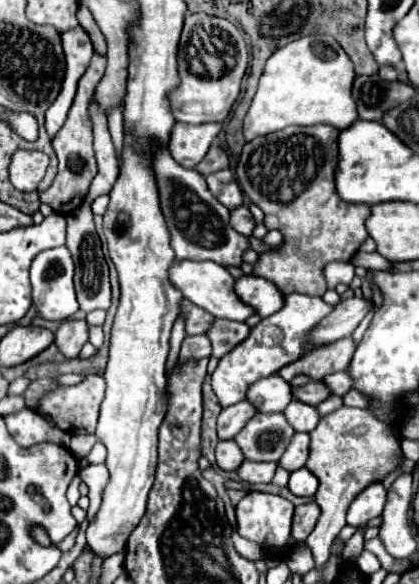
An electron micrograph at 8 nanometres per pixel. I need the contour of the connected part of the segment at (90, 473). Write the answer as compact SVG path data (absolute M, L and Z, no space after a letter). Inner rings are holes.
M106 463L102 465L88 465L84 469L80 469L80 477L82 481L90 487L90 493L88 493L88 499L90 499L90 507L88 507L88 523L92 523L96 519L96 513L100 509L100 503L102 503L102 493L104 493L104 487L108 483L108 467Z

